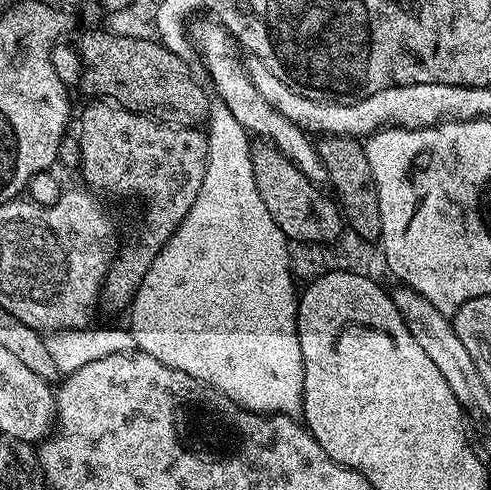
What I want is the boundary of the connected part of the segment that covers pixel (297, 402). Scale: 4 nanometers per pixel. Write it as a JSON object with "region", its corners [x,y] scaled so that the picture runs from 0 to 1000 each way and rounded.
{"region":[[[444,202],[424,216],[420,278],[424,339],[411,390],[403,390],[403,406],[379,447],[371,447],[314,537],[305,537],[305,553],[297,553],[297,569],[289,569],[277,596],[277,704],[271,684],[244,667],[130,671],[96,690],[104,731],[120,763],[136,765],[198,733],[277,710],[322,733],[322,741],[354,749],[354,757],[395,765],[395,773],[436,790],[497,835],[603,847],[619,833],[619,735],[603,673],[607,582],[587,531],[591,494],[574,463],[558,455],[550,431],[542,431],[534,398],[525,398],[507,273],[491,265],[485,243]]]}

